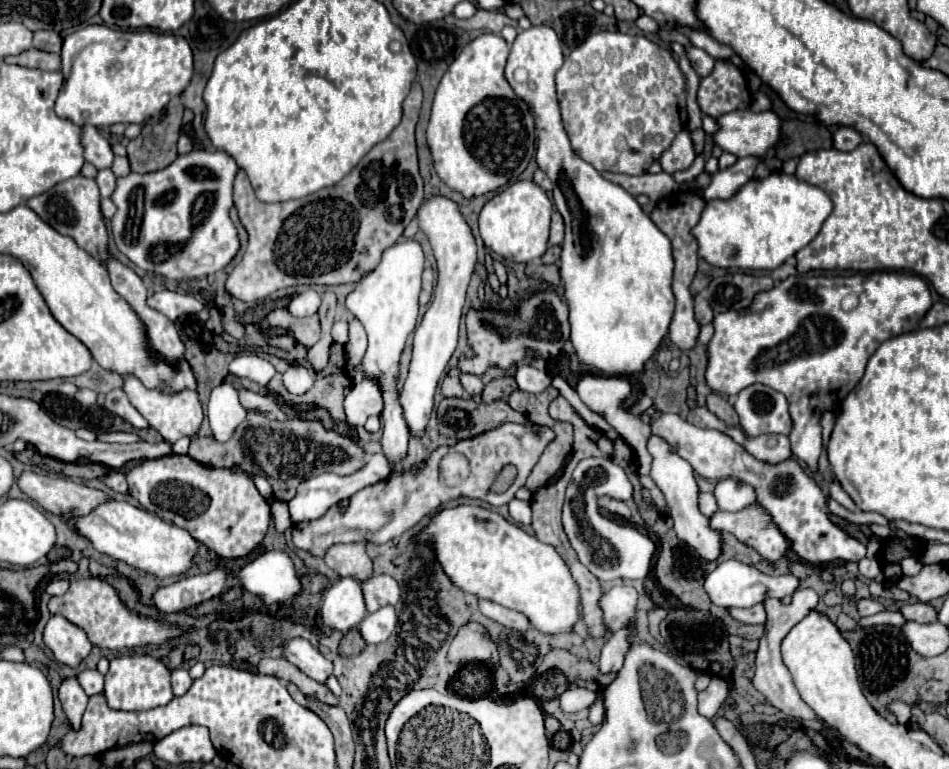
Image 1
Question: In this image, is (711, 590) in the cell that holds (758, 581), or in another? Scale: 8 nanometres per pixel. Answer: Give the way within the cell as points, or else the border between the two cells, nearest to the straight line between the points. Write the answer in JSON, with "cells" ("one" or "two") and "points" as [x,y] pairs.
{"cells":"one","points":[[757,580]]}

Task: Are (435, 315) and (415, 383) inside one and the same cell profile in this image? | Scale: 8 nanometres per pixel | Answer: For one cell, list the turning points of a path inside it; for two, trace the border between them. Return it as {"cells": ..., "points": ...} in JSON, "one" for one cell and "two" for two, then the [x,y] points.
{"cells":"one","points":[[427,373]]}

